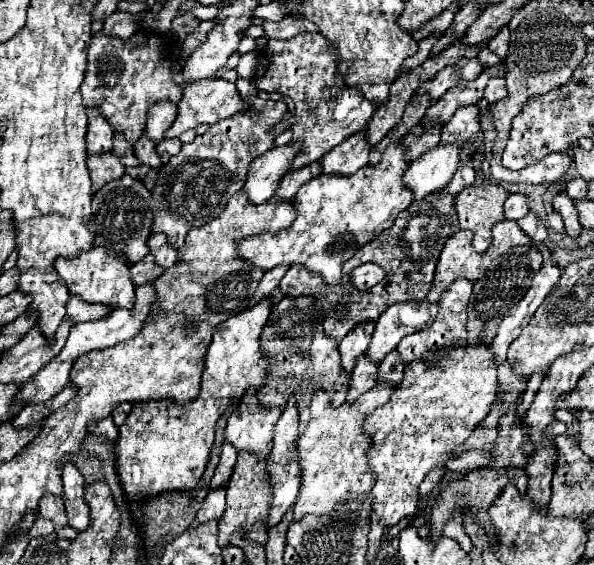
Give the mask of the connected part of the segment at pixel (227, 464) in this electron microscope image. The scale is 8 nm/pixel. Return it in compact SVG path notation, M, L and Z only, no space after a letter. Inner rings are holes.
M223 443L223 449L221 449L221 457L219 457L219 463L217 463L217 469L213 473L213 479L211 479L211 485L209 489L217 489L217 487L223 487L229 477L231 477L231 471L233 471L233 465L235 465L235 459L237 459L237 451L231 443Z

